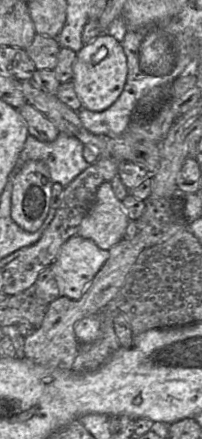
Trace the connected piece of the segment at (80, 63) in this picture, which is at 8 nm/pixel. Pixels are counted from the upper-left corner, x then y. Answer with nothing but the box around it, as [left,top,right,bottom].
[73,33,128,112]

